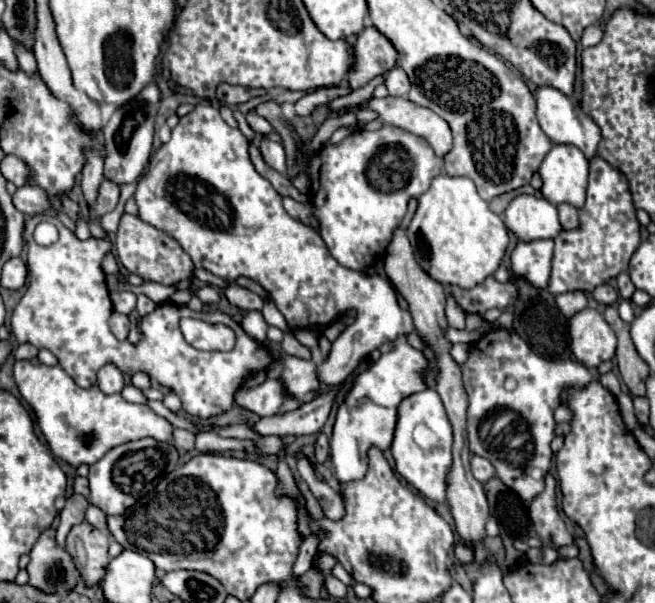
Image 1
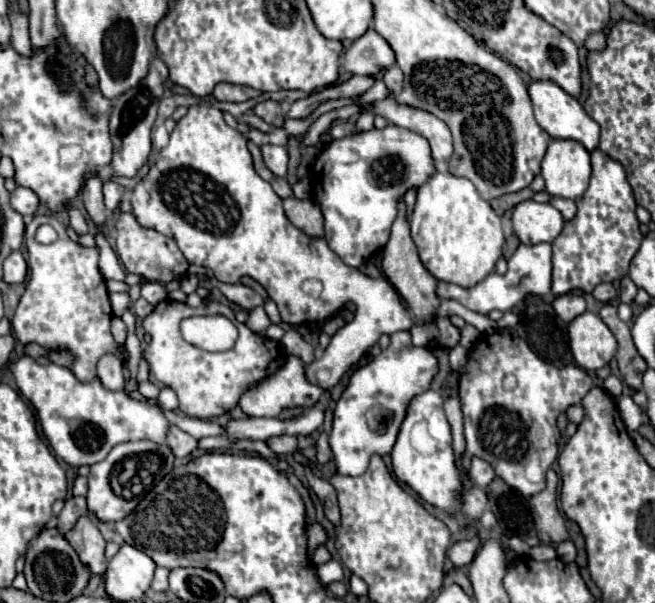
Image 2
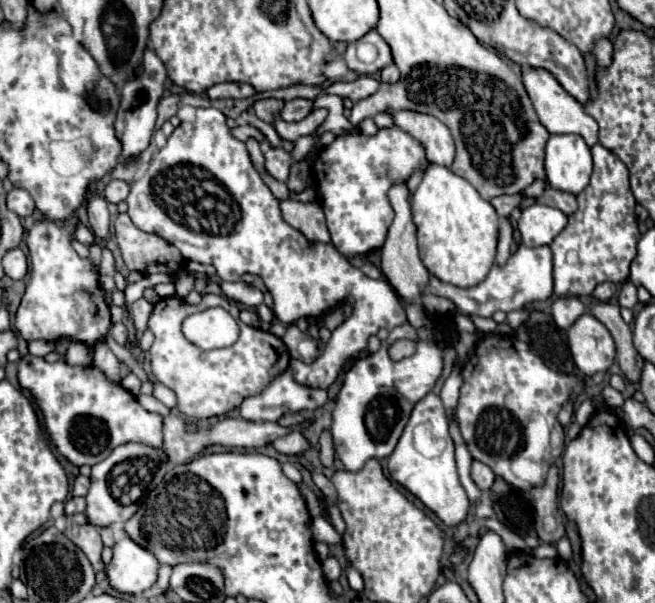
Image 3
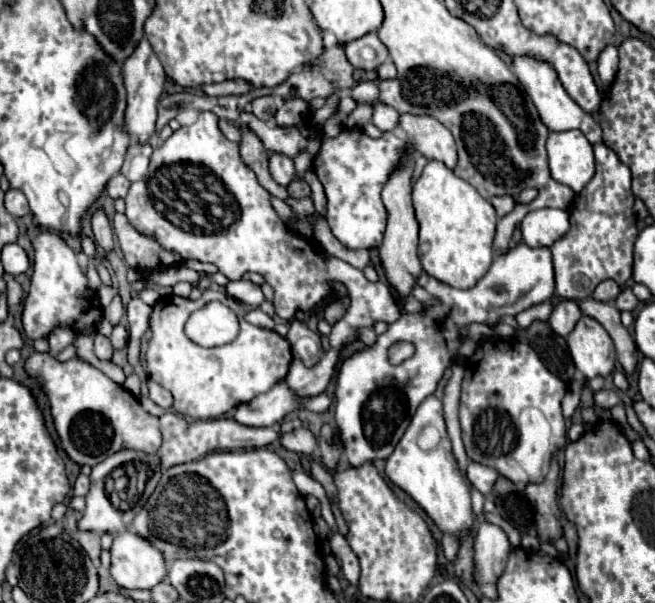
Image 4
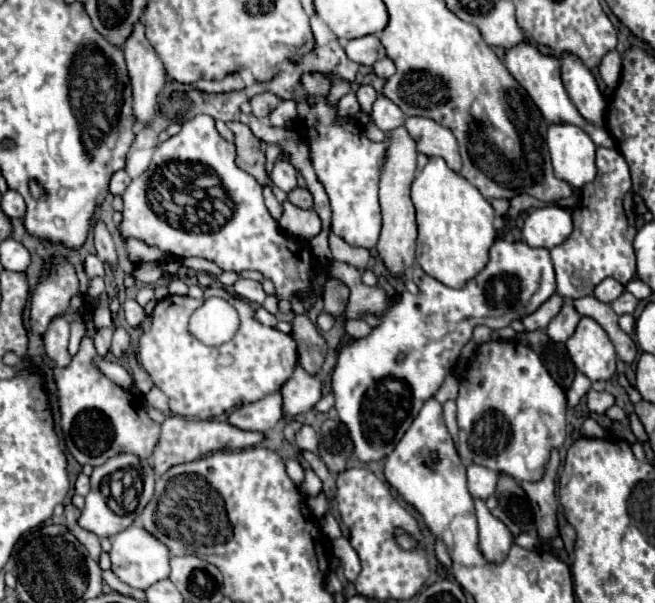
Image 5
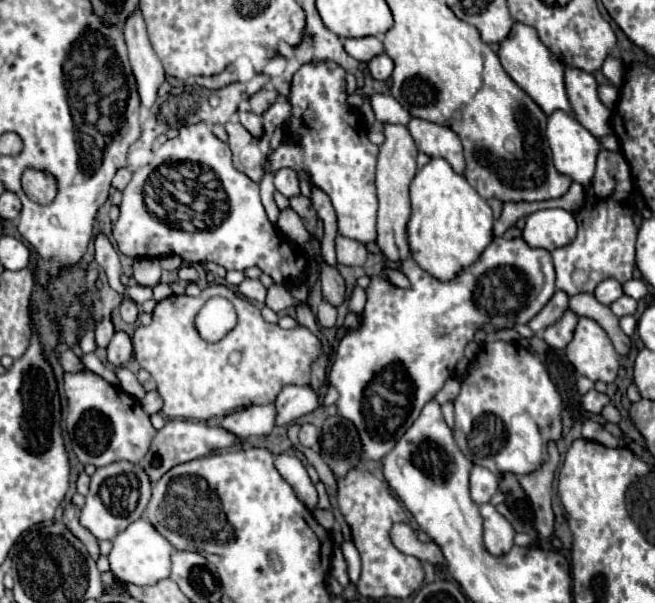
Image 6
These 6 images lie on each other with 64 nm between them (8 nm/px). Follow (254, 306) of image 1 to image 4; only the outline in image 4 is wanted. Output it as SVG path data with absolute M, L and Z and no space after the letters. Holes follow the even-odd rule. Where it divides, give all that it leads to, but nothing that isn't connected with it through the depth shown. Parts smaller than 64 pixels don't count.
M250 280L228 282L226 292L228 292L232 298L236 298L236 300L248 304L248 306L260 306L260 304L264 302L264 294L262 294L260 286L254 284L254 282L250 282Z

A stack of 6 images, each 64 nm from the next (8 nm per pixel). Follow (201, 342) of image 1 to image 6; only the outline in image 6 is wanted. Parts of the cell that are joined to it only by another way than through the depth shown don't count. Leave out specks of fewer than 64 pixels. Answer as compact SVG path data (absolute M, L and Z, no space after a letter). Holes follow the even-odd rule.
M210 298L196 316L196 328L208 342L218 342L232 326L236 326L236 312L226 298Z

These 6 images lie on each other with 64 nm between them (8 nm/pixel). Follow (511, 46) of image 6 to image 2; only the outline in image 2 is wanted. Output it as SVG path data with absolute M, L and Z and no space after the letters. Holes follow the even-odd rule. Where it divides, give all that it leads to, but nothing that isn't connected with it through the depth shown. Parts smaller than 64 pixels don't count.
M530 80L528 84L528 94L532 98L534 104L534 114L538 124L552 136L552 138L570 138L570 140L578 140L580 144L584 144L584 148L588 152L592 152L598 146L598 136L600 136L600 126L596 126L596 122L584 112L582 104L570 96L568 92L564 92L558 84L554 84L552 80Z

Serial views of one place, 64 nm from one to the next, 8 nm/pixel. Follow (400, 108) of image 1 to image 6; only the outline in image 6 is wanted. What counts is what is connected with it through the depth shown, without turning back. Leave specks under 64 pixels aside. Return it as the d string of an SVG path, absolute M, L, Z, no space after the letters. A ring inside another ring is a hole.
M412 118L412 122L408 124L408 130L420 152L428 154L430 158L448 160L456 174L464 174L464 168L466 168L464 148L452 128L440 126L428 120Z

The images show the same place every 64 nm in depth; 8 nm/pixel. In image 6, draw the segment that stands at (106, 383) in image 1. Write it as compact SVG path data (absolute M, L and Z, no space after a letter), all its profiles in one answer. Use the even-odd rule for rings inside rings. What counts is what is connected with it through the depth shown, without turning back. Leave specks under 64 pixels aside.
M104 316L104 318L96 324L96 344L102 346L102 348L106 348L108 342L110 342L110 338L112 338L112 334L114 334L112 320L110 320L108 316Z

